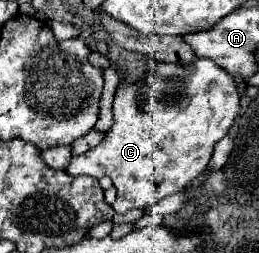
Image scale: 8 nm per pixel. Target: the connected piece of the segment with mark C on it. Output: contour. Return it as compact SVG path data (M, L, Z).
M196 56L190 64L150 60L150 68L152 72L144 80L134 84L122 82L118 86L114 100L114 124L106 132L106 138L86 154L72 158L68 166L68 174L72 176L86 174L92 178L112 178L114 188L118 190L118 198L112 208L118 214L126 214L134 208L146 210L170 194L180 194L194 178L204 172L212 158L214 144L228 134L240 112L240 92L236 82L210 58Z

